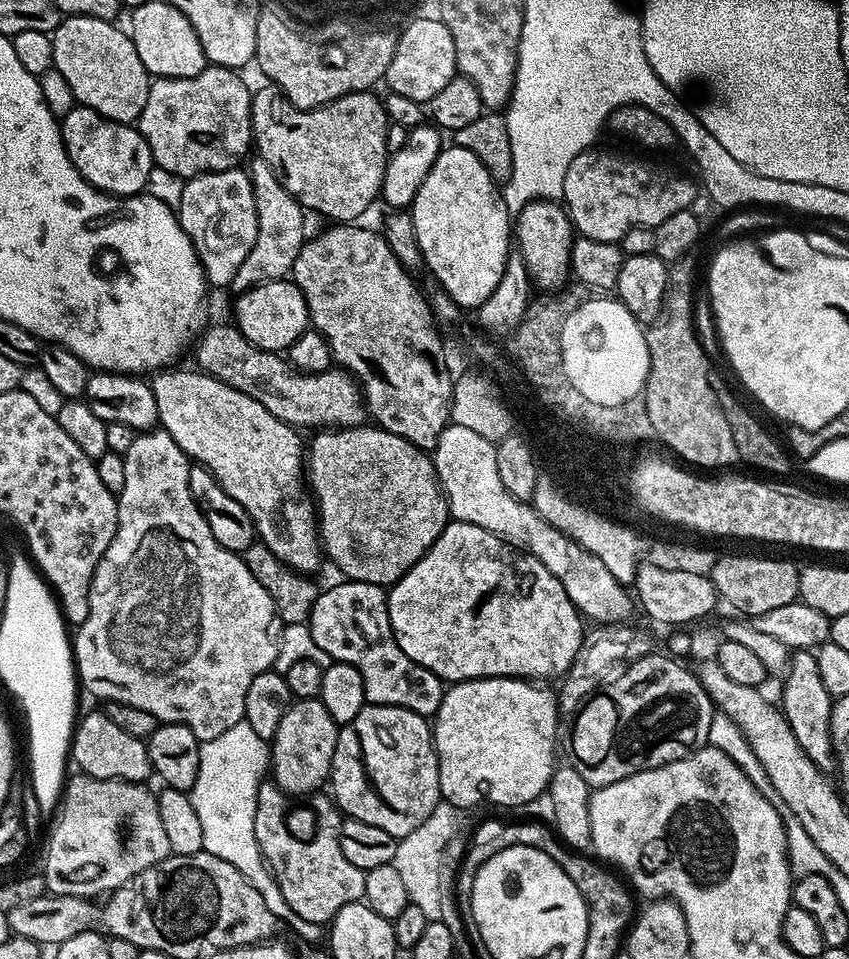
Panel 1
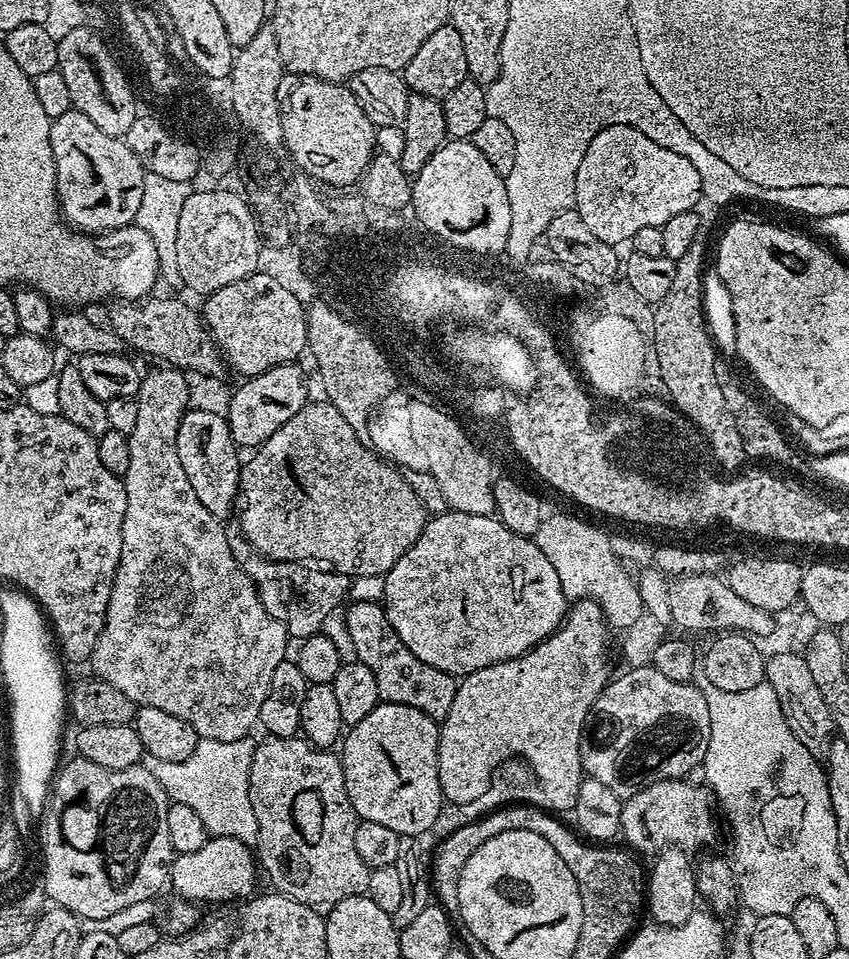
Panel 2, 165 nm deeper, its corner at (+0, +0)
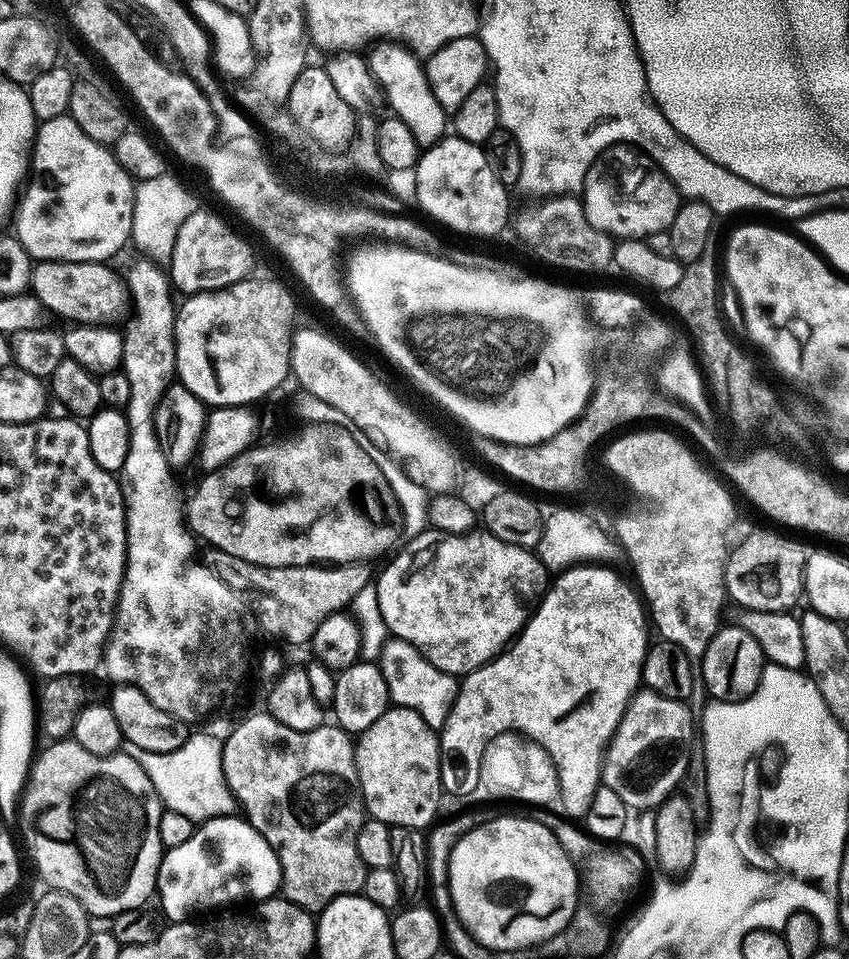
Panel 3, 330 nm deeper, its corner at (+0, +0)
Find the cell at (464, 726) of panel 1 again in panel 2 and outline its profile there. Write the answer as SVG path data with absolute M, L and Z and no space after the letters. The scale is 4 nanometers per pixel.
M582 599L571 605L563 625L557 628L548 639L536 645L532 651L524 653L517 660L503 660L501 664L495 664L477 672L470 672L459 681L454 694L454 702L450 706L450 714L446 714L446 718L439 725L440 785L444 791L444 799L449 805L460 806L456 804L462 804L462 806L472 806L472 796L480 796L480 792L484 792L484 784L488 784L488 768L492 768L492 764L496 764L496 760L500 760L500 756L508 756L508 752L524 752L524 756L528 756L528 760L532 760L532 764L536 764L536 772L540 772L540 781L538 783L542 786L542 790L540 791L539 799L541 801L545 800L549 804L547 807L556 814L564 814L560 812L566 811L567 808L569 811L575 807L576 794L582 779L582 765L580 763L582 739L580 740L580 735L584 732L584 723L587 720L589 723L590 713L593 711L596 699L600 697L600 693L610 683L610 675L608 676L606 672L606 660L604 658L608 632L610 633L610 625L605 620L603 610L600 609L594 600Z

